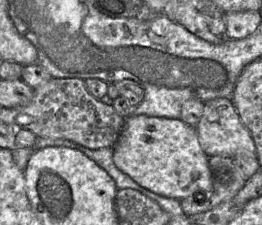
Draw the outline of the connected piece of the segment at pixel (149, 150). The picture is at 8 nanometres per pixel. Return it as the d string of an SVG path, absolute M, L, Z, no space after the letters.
M131 115L130 117L126 118L123 130L120 133L120 136L113 147L113 162L116 167L121 170L123 173L129 175L137 184L140 186L167 198L174 198L174 199L184 199L187 197L194 197L196 193L201 192L204 193L204 198L208 198L213 190L213 183L211 172L208 164L209 157L205 154L202 150L198 135L196 133L195 128L187 125L180 119L170 119L170 118L163 118L163 117L151 117L146 115Z

